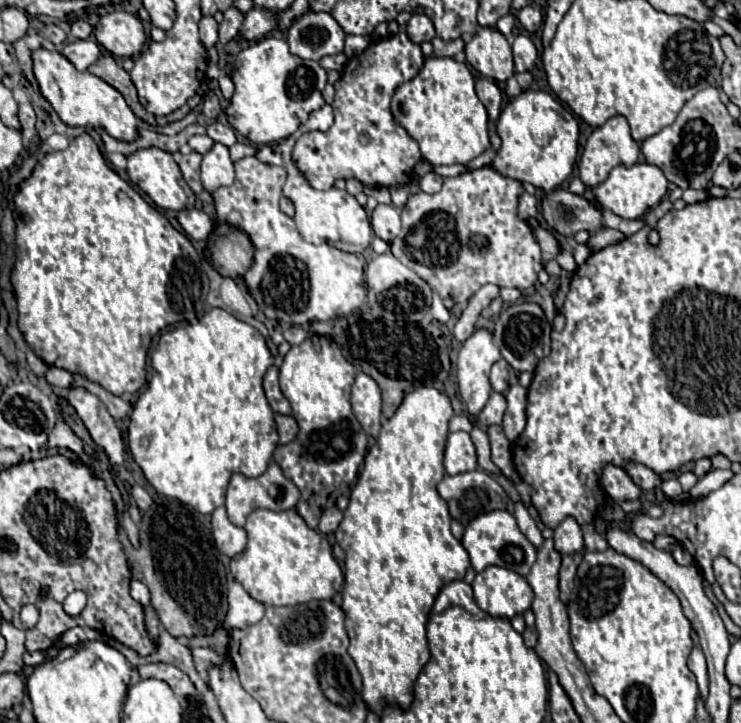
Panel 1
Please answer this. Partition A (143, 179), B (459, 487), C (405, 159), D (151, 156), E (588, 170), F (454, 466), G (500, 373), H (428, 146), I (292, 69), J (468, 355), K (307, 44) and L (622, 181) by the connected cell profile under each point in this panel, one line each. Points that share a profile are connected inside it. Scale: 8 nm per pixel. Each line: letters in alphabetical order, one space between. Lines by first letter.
A D
B
C
E
F
G
H
I
J
K
L

